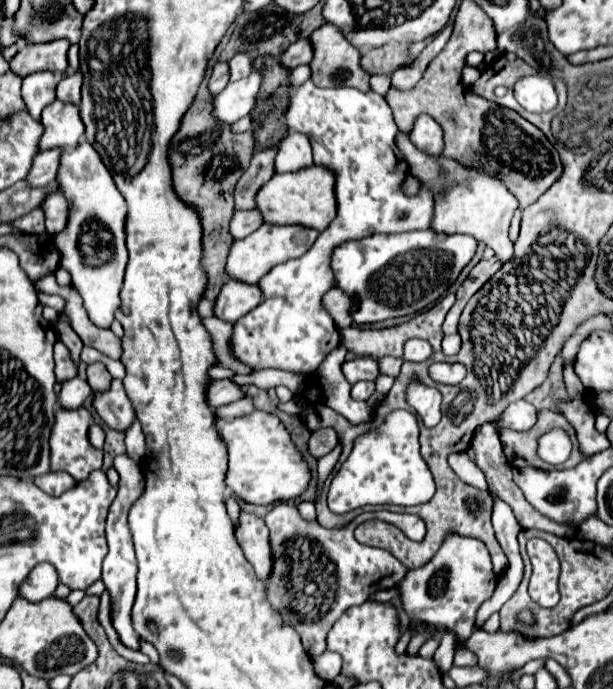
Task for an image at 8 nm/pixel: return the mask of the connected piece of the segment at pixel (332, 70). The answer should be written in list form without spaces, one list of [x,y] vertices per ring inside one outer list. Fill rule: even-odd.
[[[333,24],[319,26],[315,32],[309,34],[313,46],[313,60],[311,60],[311,80],[321,88],[337,88],[337,86],[353,86],[357,90],[369,90],[369,76],[359,68],[361,52],[345,40],[345,36],[333,28]]]

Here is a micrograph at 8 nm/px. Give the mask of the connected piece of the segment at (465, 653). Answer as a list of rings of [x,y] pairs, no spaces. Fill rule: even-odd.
[[[459,650],[455,654],[455,666],[475,666],[475,664],[478,664],[478,658],[469,650]]]

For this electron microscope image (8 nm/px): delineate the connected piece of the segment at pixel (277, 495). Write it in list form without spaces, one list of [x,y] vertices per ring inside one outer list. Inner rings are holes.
[[[255,410],[233,420],[217,418],[215,428],[227,446],[229,468],[225,484],[235,492],[235,496],[249,504],[267,506],[275,500],[291,500],[305,492],[311,478],[309,468],[277,416]]]

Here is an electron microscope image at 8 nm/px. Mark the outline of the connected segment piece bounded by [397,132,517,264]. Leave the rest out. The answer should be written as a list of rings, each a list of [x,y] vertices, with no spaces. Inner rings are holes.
[[[405,132],[397,134],[397,146],[401,148],[403,156],[407,156],[409,172],[417,174],[433,192],[433,218],[431,218],[431,230],[437,234],[469,234],[477,242],[483,242],[495,250],[495,260],[501,264],[513,258],[513,244],[509,240],[509,222],[513,218],[513,212],[517,208],[517,198],[507,192],[505,184],[501,184],[499,176],[489,176],[477,170],[469,170],[455,160],[441,160],[431,158],[419,152],[407,138]],[[441,166],[443,166],[443,180],[441,178]]]

